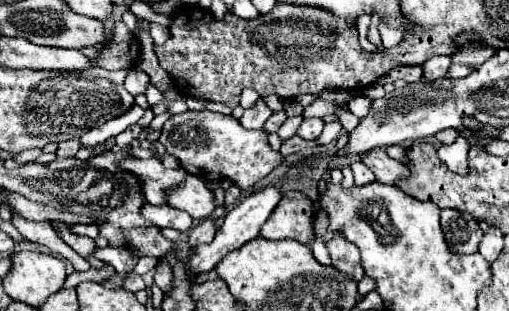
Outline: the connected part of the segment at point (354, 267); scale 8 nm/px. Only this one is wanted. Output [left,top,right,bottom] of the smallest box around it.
[328,238,364,282]

